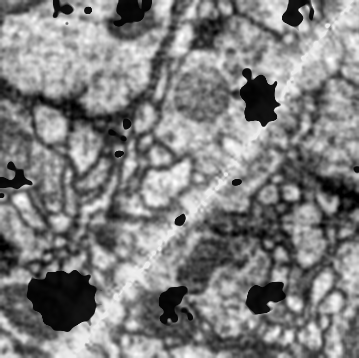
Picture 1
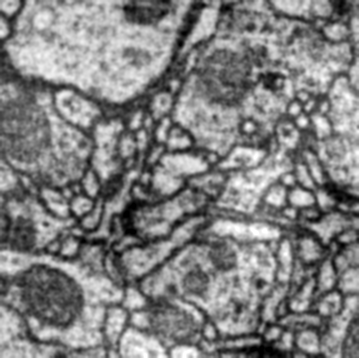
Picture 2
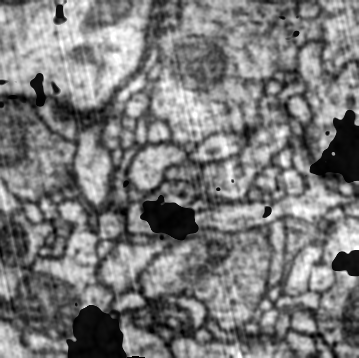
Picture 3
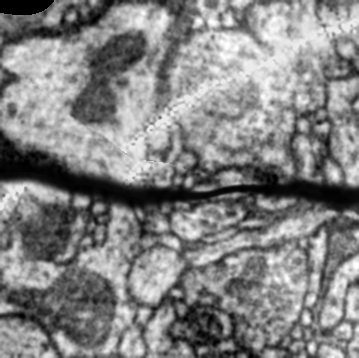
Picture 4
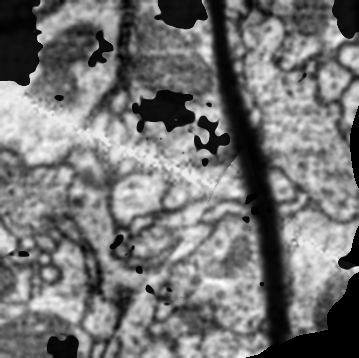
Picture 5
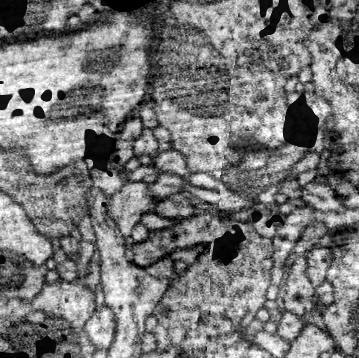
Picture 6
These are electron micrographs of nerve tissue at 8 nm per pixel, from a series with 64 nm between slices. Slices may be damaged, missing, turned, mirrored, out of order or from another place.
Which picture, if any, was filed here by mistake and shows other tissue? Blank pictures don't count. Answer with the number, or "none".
none

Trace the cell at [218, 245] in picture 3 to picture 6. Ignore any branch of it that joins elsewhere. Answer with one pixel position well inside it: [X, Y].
[221, 272]

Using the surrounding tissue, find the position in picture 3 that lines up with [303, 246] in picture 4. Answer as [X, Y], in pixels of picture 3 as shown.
[263, 232]

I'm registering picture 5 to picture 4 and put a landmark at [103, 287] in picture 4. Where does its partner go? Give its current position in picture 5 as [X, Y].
[59, 320]

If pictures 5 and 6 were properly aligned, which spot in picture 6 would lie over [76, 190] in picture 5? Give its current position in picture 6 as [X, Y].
[90, 190]

